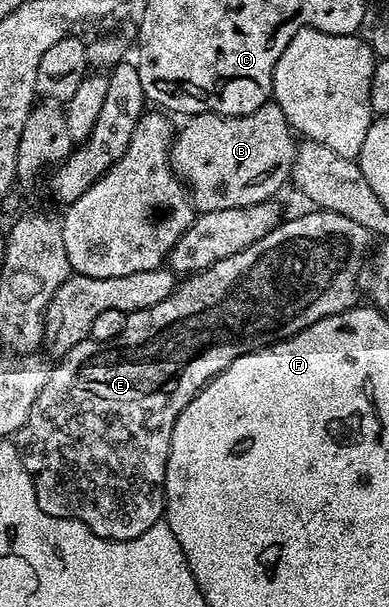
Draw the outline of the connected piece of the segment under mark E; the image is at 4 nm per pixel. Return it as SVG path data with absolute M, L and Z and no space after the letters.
M309 210L303 216L298 216L295 220L283 219L278 227L274 228L260 242L240 250L240 254L232 254L232 258L218 260L210 268L205 268L203 272L195 272L187 275L186 280L175 287L164 302L156 302L148 310L136 310L127 315L124 322L124 330L120 337L119 348L111 347L109 350L98 350L102 352L90 352L92 347L89 339L80 341L72 350L68 350L66 355L61 357L51 367L48 382L44 382L44 390L36 394L36 402L32 402L32 410L24 422L24 426L16 433L16 443L18 445L18 457L24 462L24 470L32 478L36 486L36 502L40 502L40 510L44 514L52 514L56 518L68 518L69 520L79 520L96 534L105 540L131 540L140 534L144 534L154 524L159 523L164 516L164 505L166 502L166 491L164 490L164 478L166 477L166 463L170 453L170 443L172 442L172 430L176 426L176 418L200 394L204 386L212 378L216 378L236 358L240 358L249 352L255 352L261 348L267 348L270 344L279 344L290 336L303 332L308 326L312 326L317 320L328 318L332 314L347 312L355 307L358 292L354 289L354 283L358 280L358 271L362 268L362 263L367 263L372 252L372 234L364 226L352 222L352 218L344 218L344 214L335 212L323 212L321 210Z

